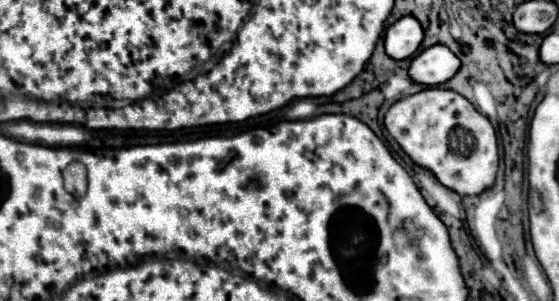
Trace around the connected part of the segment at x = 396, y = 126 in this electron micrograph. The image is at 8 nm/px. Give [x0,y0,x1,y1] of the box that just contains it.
[384,88,498,196]

